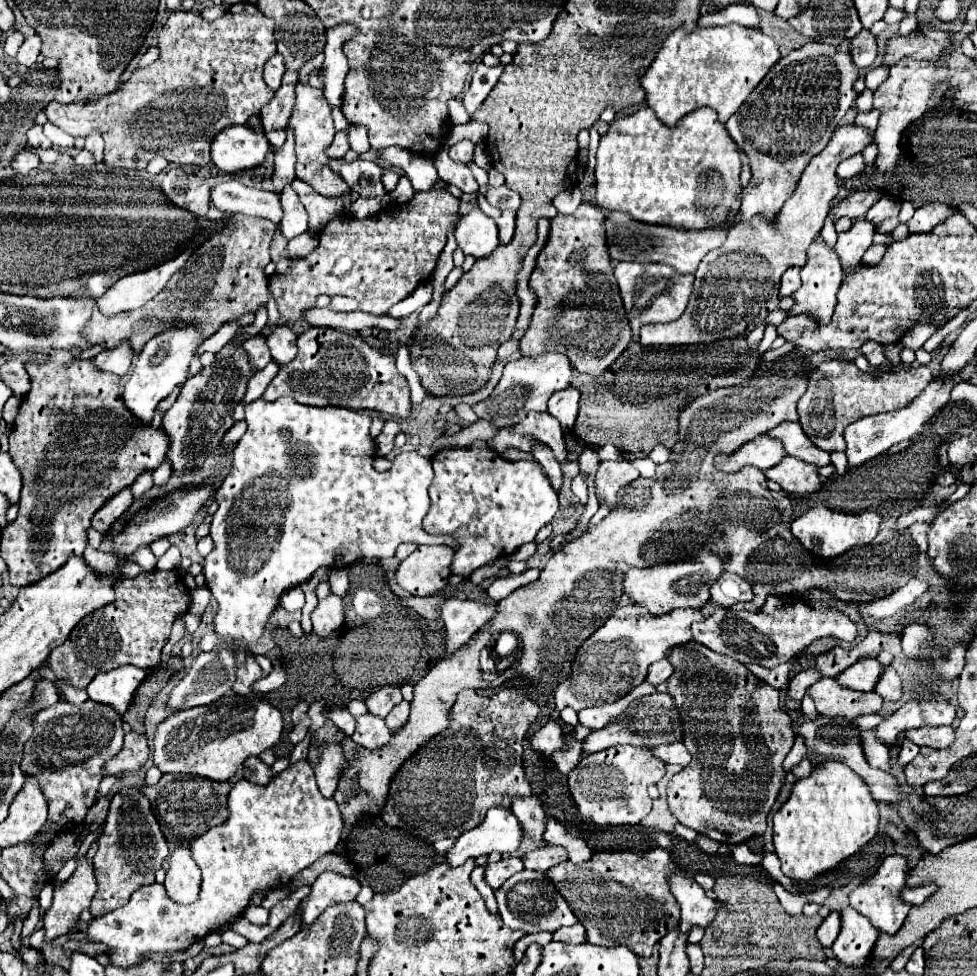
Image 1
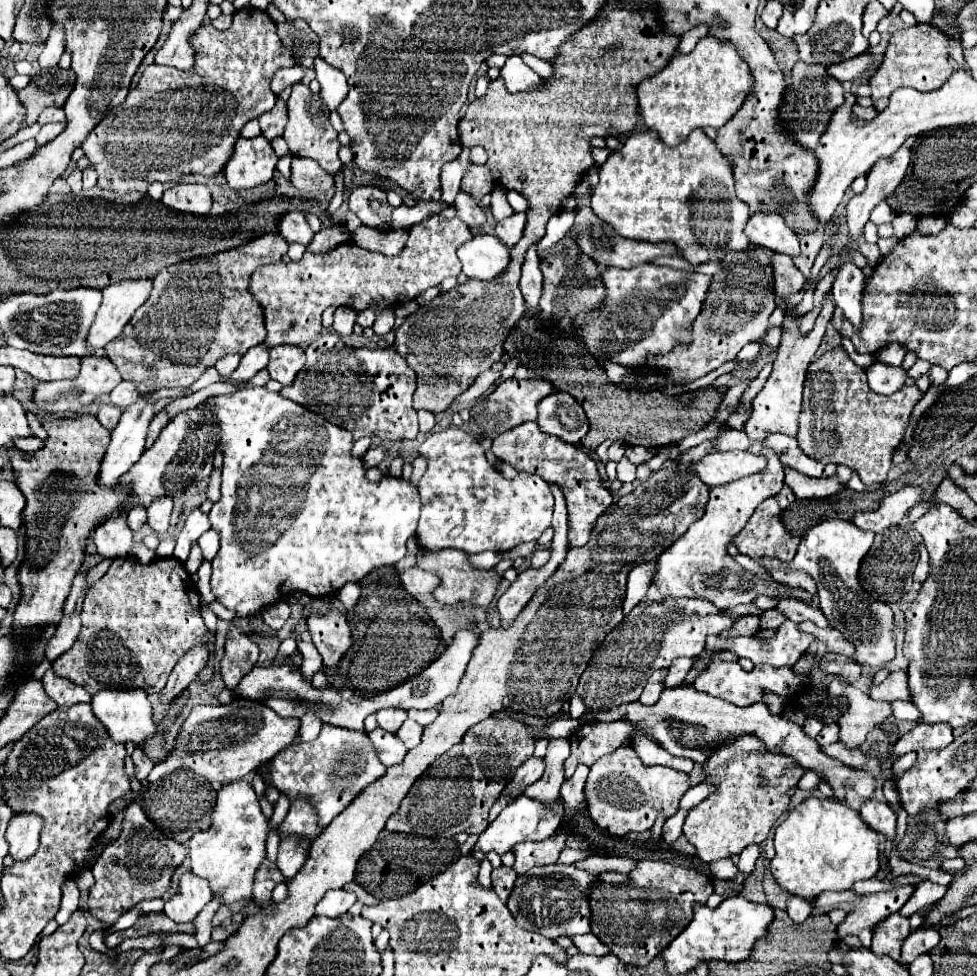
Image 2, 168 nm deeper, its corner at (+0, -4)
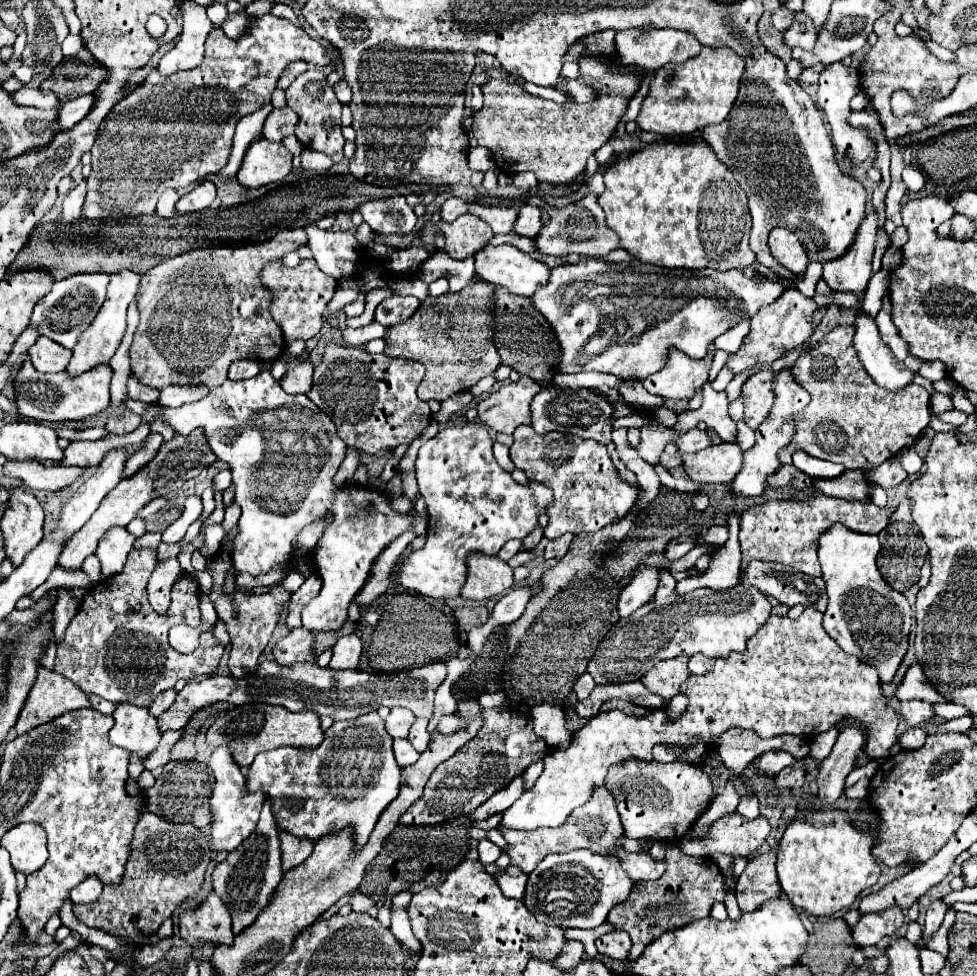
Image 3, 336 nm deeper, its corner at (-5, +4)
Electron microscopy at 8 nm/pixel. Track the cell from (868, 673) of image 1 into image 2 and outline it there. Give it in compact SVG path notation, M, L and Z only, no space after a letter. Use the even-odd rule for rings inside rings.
M906 671L890 673L880 685L870 685L870 697L876 701L912 701Z

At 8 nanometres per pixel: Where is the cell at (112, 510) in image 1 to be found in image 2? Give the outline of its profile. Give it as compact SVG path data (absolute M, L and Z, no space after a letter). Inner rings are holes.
M114 515L110 521L102 523L92 537L96 553L104 559L118 557L136 557L140 563L150 563L156 559L156 553L144 545L136 545L132 531L126 525L126 515Z

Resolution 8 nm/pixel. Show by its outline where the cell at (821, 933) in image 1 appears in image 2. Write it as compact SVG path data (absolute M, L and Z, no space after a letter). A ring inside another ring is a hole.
M904 885L904 887L898 887L898 889L892 889L892 891L886 891L886 893L866 893L866 895L860 895L860 893L854 893L854 891L842 891L842 892L824 892L824 893L838 893L842 895L842 901L840 902L852 902L854 903L854 909L848 913L846 921L842 925L838 925L838 937L846 937L846 935L856 935L864 947L870 947L870 939L872 939L872 931L878 923L882 923L882 919L886 919L888 915L896 913L902 909L902 905L910 899L910 895L914 893L914 887L912 885Z

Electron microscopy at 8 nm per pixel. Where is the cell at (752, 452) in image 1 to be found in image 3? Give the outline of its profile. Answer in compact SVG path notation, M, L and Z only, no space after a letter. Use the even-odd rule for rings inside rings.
M737 443L711 445L697 453L681 453L683 469L693 481L727 485L743 469L743 451Z

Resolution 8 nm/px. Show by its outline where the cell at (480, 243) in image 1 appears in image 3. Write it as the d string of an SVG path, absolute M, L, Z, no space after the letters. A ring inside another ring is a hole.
M487 245L475 255L475 273L481 279L501 285L511 293L531 297L535 287L549 279L545 263L535 261L513 245Z

